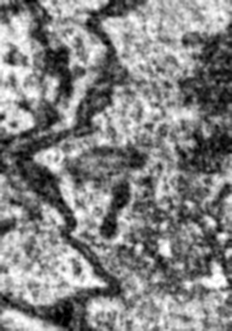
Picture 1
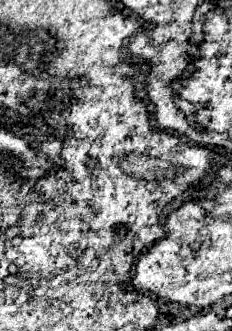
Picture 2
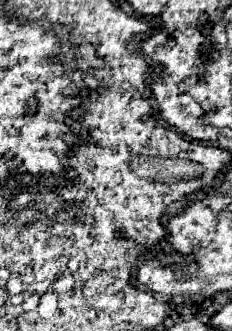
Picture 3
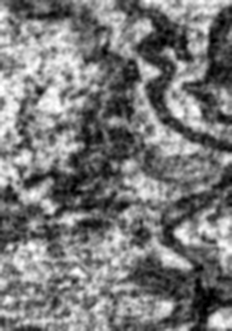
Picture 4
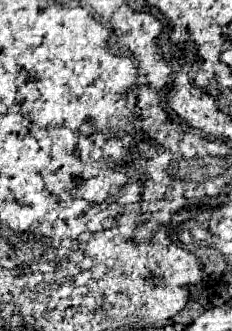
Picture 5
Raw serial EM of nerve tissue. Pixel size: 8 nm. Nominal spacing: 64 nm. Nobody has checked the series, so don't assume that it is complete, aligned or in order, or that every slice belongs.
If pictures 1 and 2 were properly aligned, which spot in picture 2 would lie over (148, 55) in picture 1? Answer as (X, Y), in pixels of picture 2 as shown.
(83, 55)

